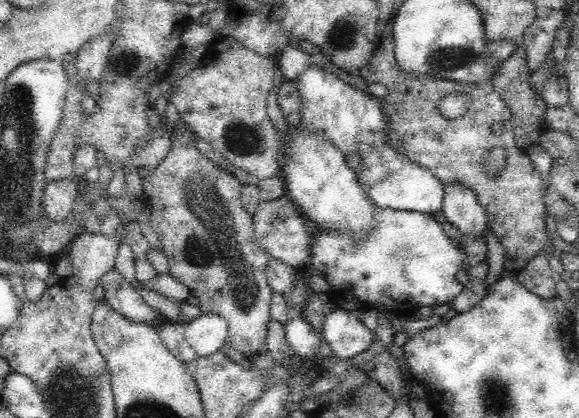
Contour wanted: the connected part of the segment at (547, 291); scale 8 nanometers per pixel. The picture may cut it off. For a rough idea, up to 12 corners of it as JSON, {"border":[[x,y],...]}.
{"border":[[537,255],[516,270],[517,282],[540,299],[556,297],[549,257]]}

